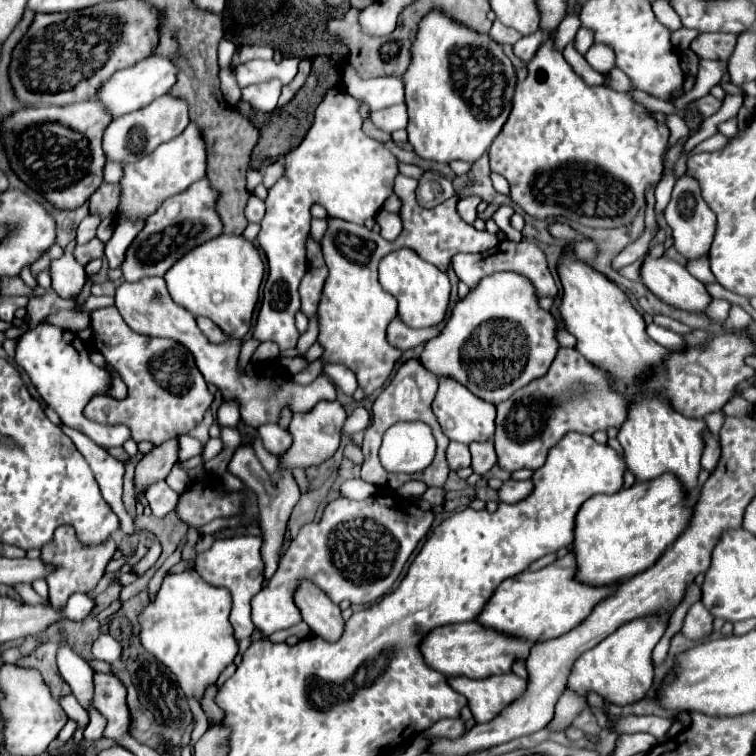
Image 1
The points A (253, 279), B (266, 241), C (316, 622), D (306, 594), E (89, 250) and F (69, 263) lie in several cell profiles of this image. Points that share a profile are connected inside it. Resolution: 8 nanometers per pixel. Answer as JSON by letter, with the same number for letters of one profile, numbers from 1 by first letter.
{"A":1,"B":2,"C":3,"D":3,"E":4,"F":5}

